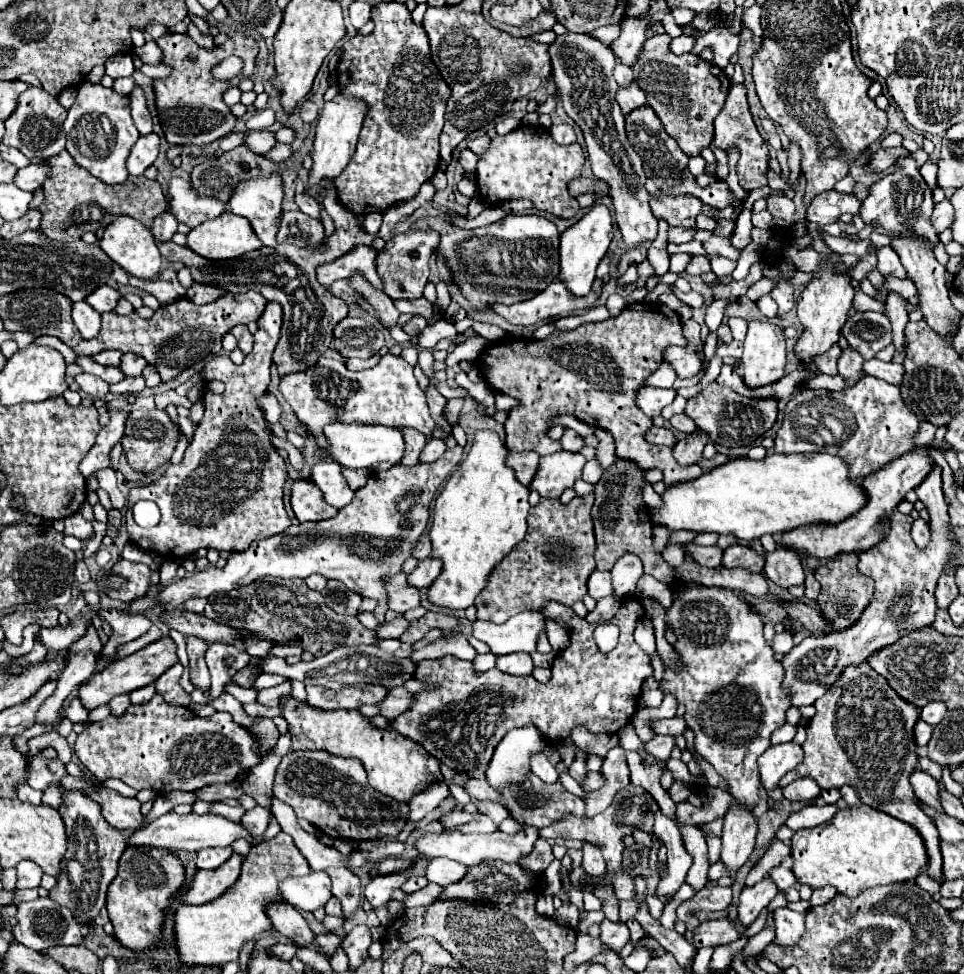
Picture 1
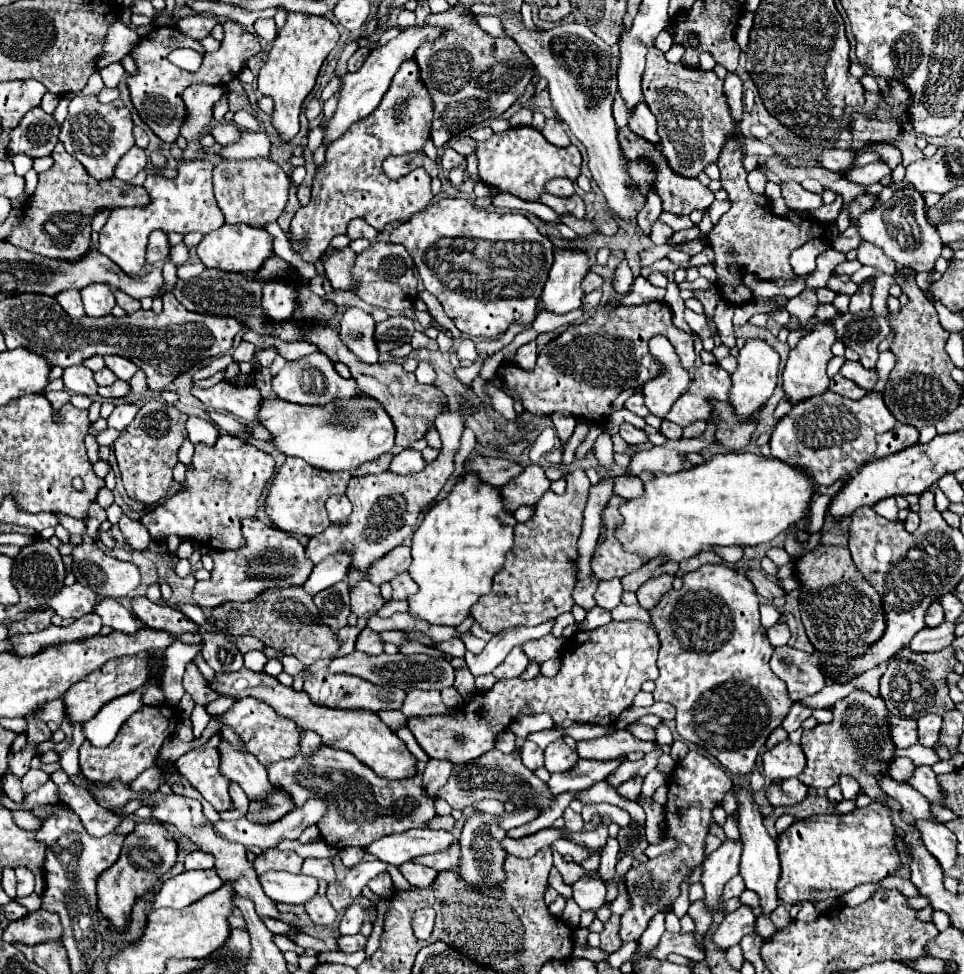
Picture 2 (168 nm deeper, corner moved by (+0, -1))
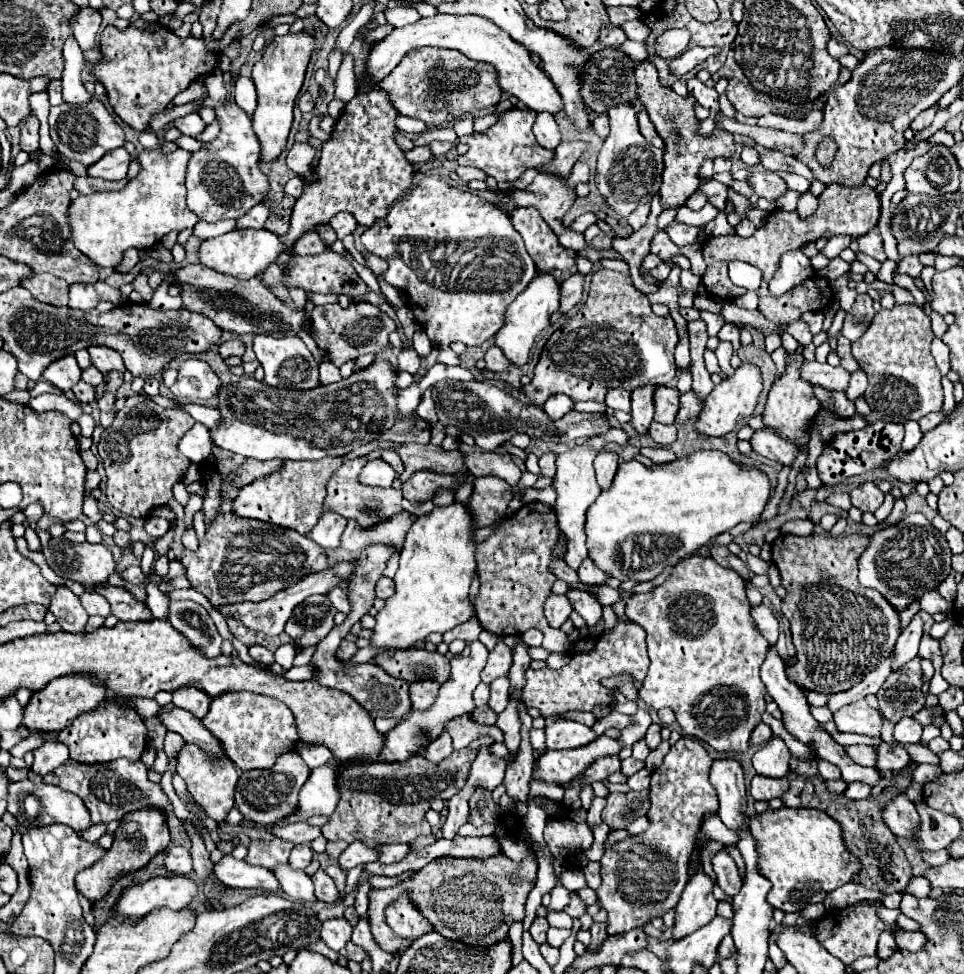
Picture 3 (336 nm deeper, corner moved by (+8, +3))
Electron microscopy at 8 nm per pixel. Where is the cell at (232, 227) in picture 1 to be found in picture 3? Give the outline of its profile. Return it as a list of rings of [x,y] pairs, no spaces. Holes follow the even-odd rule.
[[[247,228],[247,230],[233,230],[223,236],[203,240],[203,244],[199,246],[199,260],[203,266],[213,268],[221,274],[249,280],[253,276],[259,276],[283,250],[285,250],[283,242],[273,232],[269,232],[265,228],[263,230]]]

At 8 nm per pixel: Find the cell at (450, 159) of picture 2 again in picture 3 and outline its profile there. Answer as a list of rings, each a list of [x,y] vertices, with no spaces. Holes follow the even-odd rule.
[[[419,146],[419,148],[413,148],[413,150],[405,152],[405,158],[407,158],[409,162],[413,162],[413,164],[427,164],[427,162],[431,162],[435,156],[433,156],[433,152],[431,152],[429,146]]]

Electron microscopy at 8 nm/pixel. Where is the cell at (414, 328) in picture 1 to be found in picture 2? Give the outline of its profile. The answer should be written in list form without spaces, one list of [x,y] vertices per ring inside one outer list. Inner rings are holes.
[[[391,316],[383,322],[375,324],[375,340],[377,340],[377,348],[379,354],[389,352],[401,344],[411,342],[415,328],[413,328],[413,320],[407,316]]]

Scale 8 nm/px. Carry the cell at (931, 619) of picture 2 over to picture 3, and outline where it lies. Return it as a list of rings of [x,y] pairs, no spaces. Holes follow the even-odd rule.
[[[919,612],[913,616],[911,624],[901,632],[897,644],[895,644],[895,654],[897,654],[897,660],[893,662],[893,670],[901,668],[901,664],[913,660],[917,656],[917,650],[919,650],[919,642],[921,642],[921,636],[923,636],[923,620],[919,616]]]

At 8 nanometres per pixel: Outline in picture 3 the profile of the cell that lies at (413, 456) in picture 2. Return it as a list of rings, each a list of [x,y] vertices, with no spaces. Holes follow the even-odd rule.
[[[383,458],[369,460],[367,466],[363,468],[361,476],[359,476],[359,480],[361,480],[363,484],[383,486],[383,488],[389,488],[395,478],[397,478],[397,472],[395,472],[393,466],[391,466],[389,462],[385,462]]]

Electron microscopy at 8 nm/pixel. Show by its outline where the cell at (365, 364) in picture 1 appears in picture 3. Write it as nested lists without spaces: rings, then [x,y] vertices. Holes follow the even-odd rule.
[[[323,362],[321,364],[321,384],[329,384],[329,382],[339,382],[343,376],[341,376],[341,372],[339,372],[339,368],[333,368],[333,364],[331,362]]]

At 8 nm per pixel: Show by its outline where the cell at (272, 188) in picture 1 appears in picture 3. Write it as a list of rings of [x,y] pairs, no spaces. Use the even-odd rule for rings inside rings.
[[[227,102],[225,106],[215,108],[215,112],[221,122],[221,134],[191,156],[187,170],[189,208],[205,222],[241,218],[255,204],[263,202],[269,192],[269,180],[259,168],[261,150],[251,128],[251,118],[235,102]]]

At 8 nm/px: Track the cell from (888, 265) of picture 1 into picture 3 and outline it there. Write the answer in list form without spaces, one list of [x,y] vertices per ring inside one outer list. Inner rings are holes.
[[[873,228],[871,232],[867,232],[861,238],[857,238],[857,242],[859,242],[859,250],[861,252],[873,256],[879,262],[885,262],[887,260],[885,252],[883,252],[883,244],[881,244],[881,234],[877,232],[877,228]]]

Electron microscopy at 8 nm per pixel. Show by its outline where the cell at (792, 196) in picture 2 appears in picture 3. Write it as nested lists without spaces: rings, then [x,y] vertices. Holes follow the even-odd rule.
[[[755,172],[749,178],[749,184],[755,188],[755,194],[775,202],[779,200],[785,192],[787,192],[787,184],[781,176],[777,176],[775,172]]]

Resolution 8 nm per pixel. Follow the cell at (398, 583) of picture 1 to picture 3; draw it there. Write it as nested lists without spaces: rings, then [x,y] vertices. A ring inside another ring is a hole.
[[[337,584],[337,588],[329,590],[329,600],[339,612],[349,614],[349,584]]]

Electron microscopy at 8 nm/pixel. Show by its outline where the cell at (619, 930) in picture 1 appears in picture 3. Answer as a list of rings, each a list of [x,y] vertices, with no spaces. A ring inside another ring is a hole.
[[[681,736],[681,740],[671,746],[663,764],[657,770],[653,770],[651,788],[649,788],[651,808],[647,812],[647,818],[651,822],[649,830],[639,836],[631,836],[613,844],[609,850],[605,850],[605,856],[601,858],[603,884],[597,888],[597,894],[599,894],[601,906],[609,912],[609,918],[607,918],[609,934],[621,934],[637,926],[645,926],[647,922],[651,922],[651,918],[663,916],[669,908],[677,906],[681,892],[689,880],[689,858],[691,858],[691,852],[695,850],[695,840],[697,840],[701,822],[705,816],[719,810],[717,794],[713,792],[713,786],[709,782],[711,764],[713,760],[699,740]]]

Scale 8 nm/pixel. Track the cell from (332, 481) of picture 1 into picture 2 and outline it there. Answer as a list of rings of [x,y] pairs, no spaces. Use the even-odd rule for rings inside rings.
[[[333,496],[333,498],[329,498],[325,508],[327,508],[331,524],[347,524],[347,518],[351,514],[351,504],[349,504],[347,496]]]

